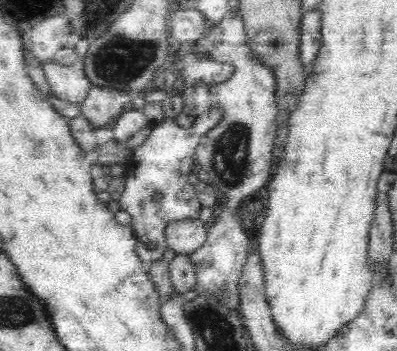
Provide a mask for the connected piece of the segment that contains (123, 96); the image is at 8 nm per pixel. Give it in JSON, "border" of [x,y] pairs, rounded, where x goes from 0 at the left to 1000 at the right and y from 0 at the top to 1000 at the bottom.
{"border":[[[232,242],[202,302],[207,302],[207,328],[247,368],[267,362],[282,339],[307,328],[312,299],[322,288],[327,288],[322,251]]]}

